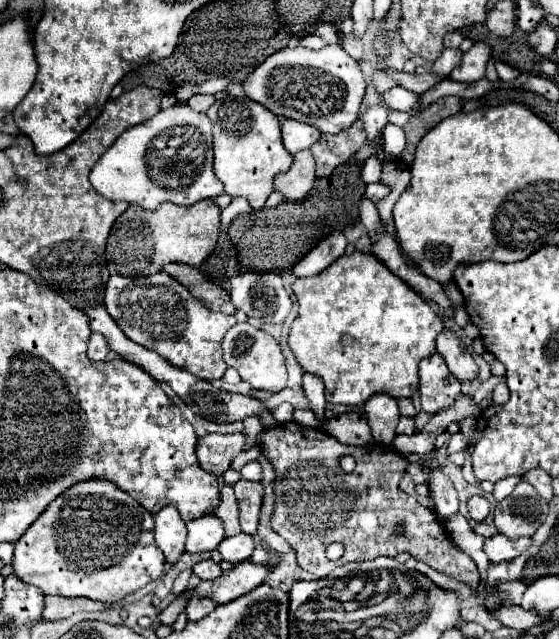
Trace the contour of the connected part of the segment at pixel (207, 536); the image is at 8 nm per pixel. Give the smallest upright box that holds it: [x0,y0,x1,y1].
[186,515,224,553]

